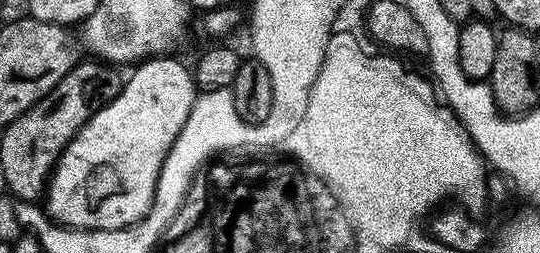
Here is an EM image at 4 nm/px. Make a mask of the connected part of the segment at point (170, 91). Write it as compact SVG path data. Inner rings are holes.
M156 55L151 59L145 60L143 63L137 64L136 69L124 82L124 87L119 95L113 101L101 104L100 110L97 111L88 122L83 125L77 132L69 145L64 148L64 152L60 154L60 160L52 175L46 190L46 198L48 197L48 213L53 222L59 223L61 226L70 229L130 229L137 225L147 217L152 205L156 202L156 188L159 183L160 169L167 158L167 153L171 151L172 144L178 139L179 133L183 129L183 125L187 121L187 117L191 113L191 109L198 96L198 90L193 74L180 61L175 61L172 55Z

